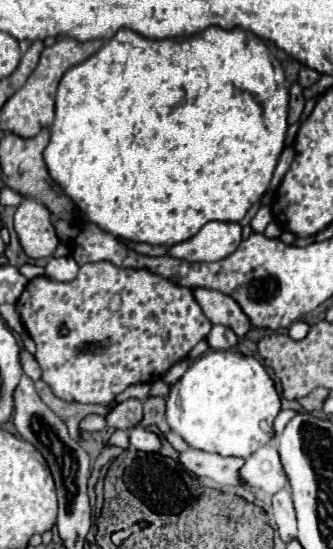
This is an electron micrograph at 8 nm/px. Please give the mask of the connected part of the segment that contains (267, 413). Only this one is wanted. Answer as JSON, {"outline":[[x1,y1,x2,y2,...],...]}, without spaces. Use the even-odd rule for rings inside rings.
{"outline":[[208,351,198,357,184,377,170,385,166,399,166,421,174,433,178,433,190,447,218,453,222,457,248,457,262,445,272,441,272,423,280,411,280,395,274,389,262,363,254,357,242,355,238,351]]}

